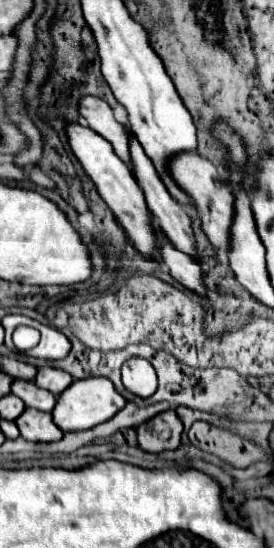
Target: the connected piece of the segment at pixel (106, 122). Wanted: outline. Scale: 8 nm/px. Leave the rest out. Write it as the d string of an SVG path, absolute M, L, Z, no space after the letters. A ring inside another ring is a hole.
M83 97L79 111L81 111L81 117L85 117L87 127L91 127L97 135L107 139L111 143L113 151L117 153L117 157L121 161L125 161L129 167L133 167L133 159L131 159L131 153L129 153L129 141L135 135L125 123L119 123L113 117L111 107L103 99Z

